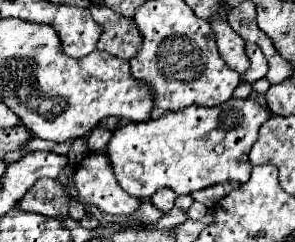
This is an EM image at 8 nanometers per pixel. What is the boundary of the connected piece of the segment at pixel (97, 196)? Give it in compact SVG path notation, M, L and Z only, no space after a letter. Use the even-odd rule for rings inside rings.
M89 152L75 166L73 174L77 202L85 208L99 208L105 214L133 214L143 204L141 198L129 196L113 174L111 160L105 152Z

